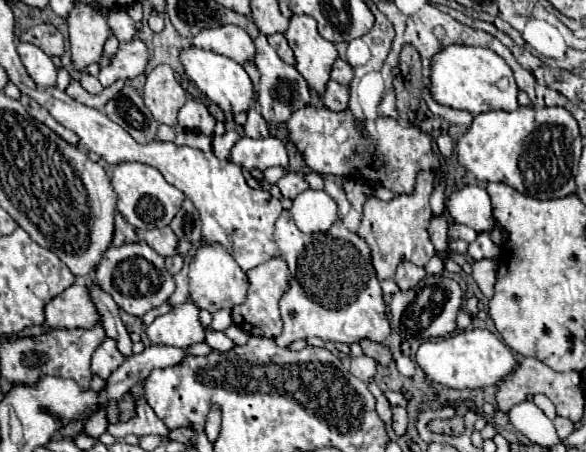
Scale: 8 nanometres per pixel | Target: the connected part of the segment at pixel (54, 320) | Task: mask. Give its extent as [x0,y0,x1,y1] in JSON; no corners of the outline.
[46,279,100,329]

